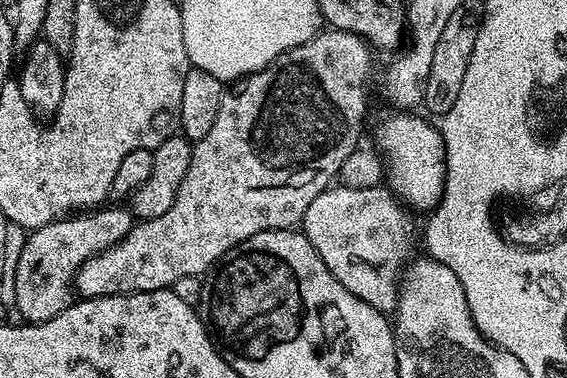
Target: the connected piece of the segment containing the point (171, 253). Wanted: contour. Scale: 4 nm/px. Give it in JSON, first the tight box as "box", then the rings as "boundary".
{"box":[75,28,373,298],"boundary":[[[332,28],[322,29],[311,40],[294,44],[271,64],[267,64],[262,70],[256,70],[254,74],[248,74],[245,78],[238,78],[226,89],[223,100],[219,104],[219,112],[215,116],[215,125],[211,132],[203,136],[203,140],[193,143],[191,152],[191,164],[187,166],[187,176],[183,176],[183,184],[179,184],[179,192],[175,196],[175,204],[163,216],[158,218],[146,218],[138,221],[131,228],[131,232],[122,242],[116,242],[114,246],[108,246],[103,252],[91,256],[77,270],[75,290],[81,298],[102,298],[103,296],[115,296],[116,294],[138,294],[139,292],[151,292],[152,290],[167,290],[183,276],[201,276],[210,270],[218,260],[231,248],[243,244],[243,240],[251,240],[259,232],[268,230],[288,230],[300,223],[301,217],[307,212],[311,200],[319,196],[319,192],[329,189],[331,183],[340,175],[343,164],[351,152],[358,149],[361,138],[361,129],[365,126],[365,113],[369,110],[369,90],[365,87],[365,81],[373,74],[373,54],[368,42],[357,34],[346,30]]]}

